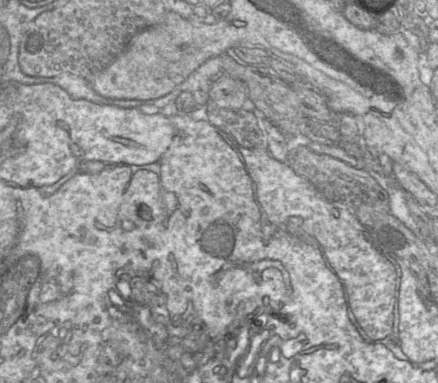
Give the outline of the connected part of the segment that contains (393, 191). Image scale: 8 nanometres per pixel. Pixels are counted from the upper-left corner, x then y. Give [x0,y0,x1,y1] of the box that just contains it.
[368,157,419,235]

